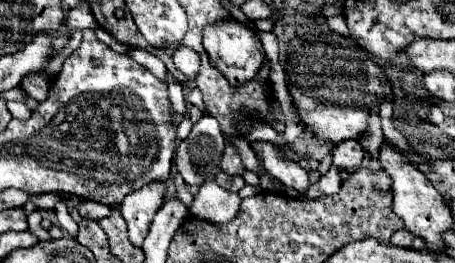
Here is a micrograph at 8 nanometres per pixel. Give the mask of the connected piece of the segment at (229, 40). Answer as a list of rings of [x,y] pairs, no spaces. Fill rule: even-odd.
[[[237,20],[207,26],[205,34],[203,34],[203,46],[205,46],[213,66],[217,66],[217,70],[221,70],[229,78],[229,82],[233,82],[233,86],[239,86],[241,82],[253,78],[265,60],[263,46],[261,46],[261,40],[255,34],[255,30],[251,30],[247,24],[241,24]]]

